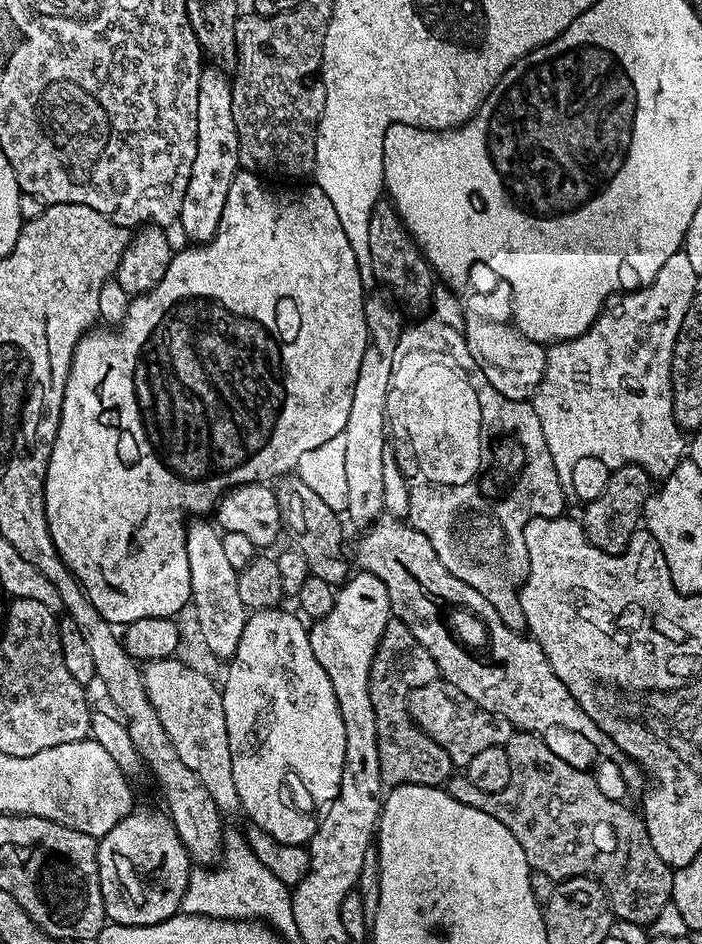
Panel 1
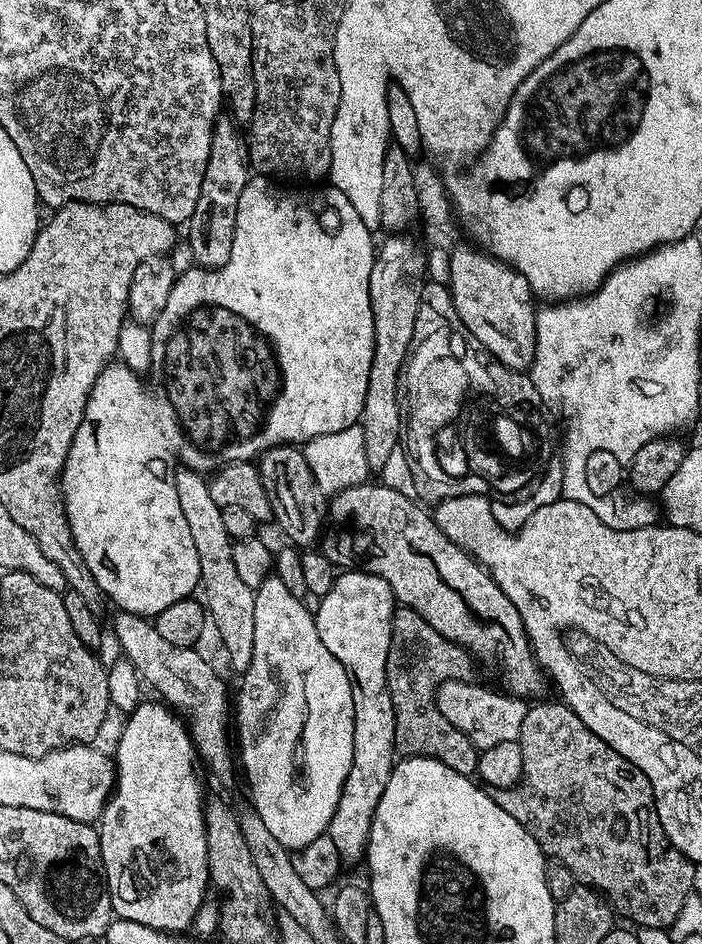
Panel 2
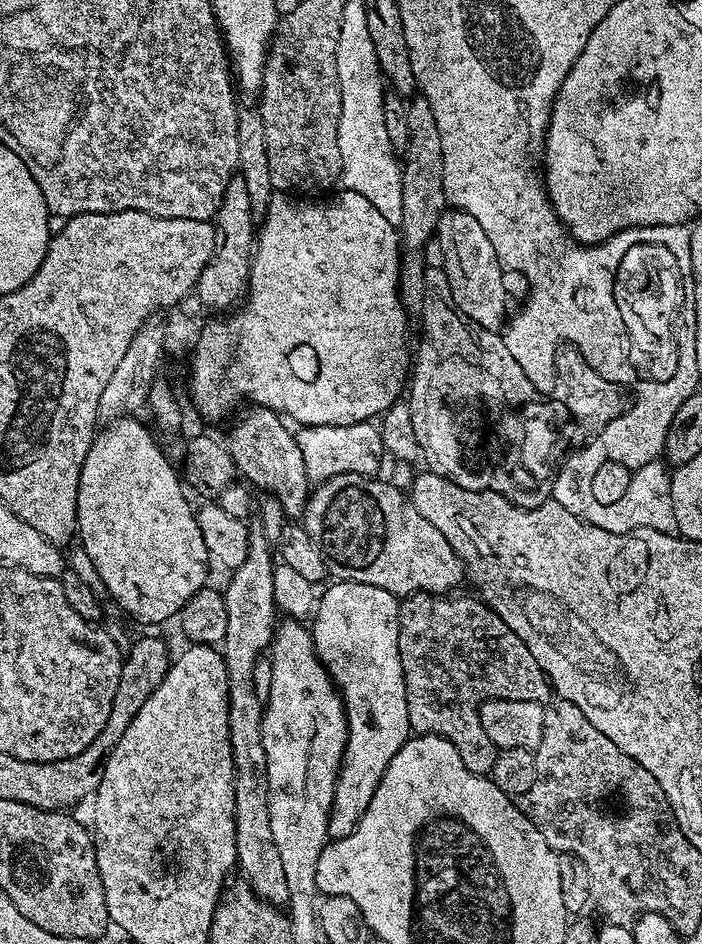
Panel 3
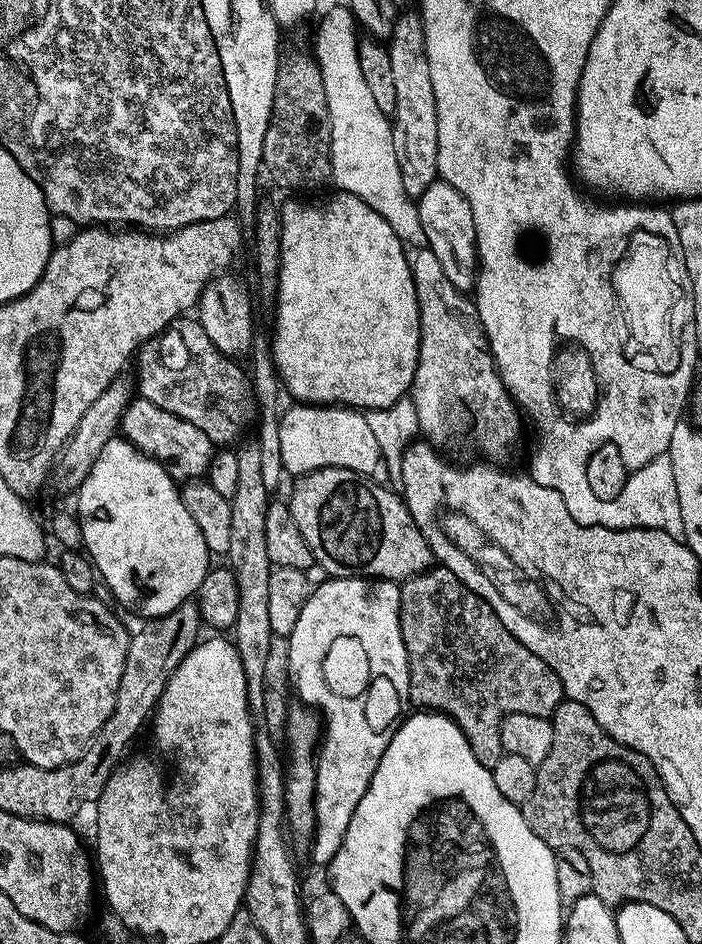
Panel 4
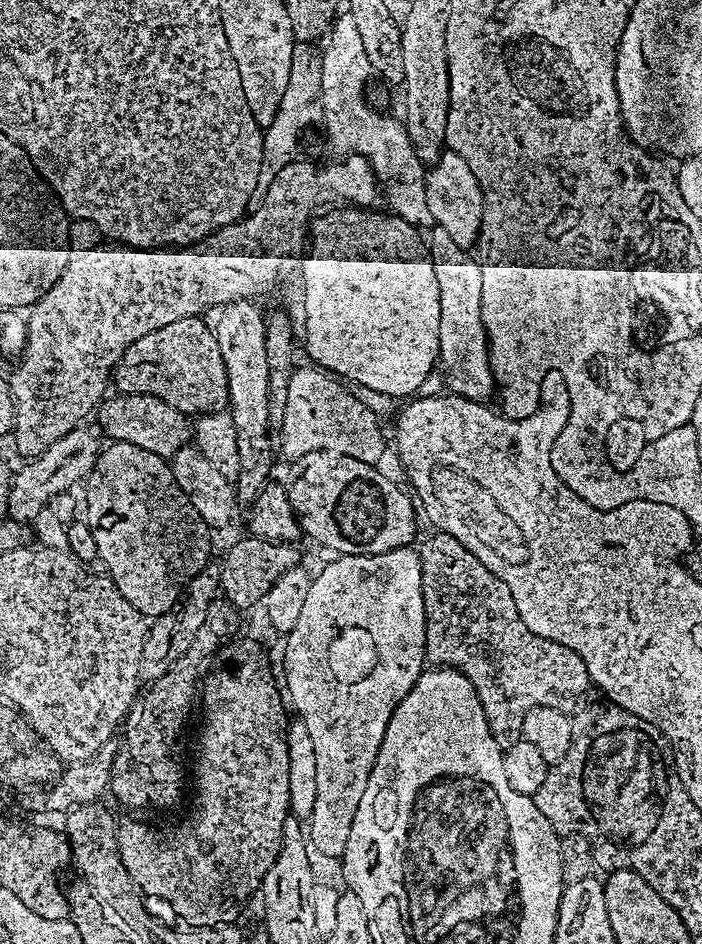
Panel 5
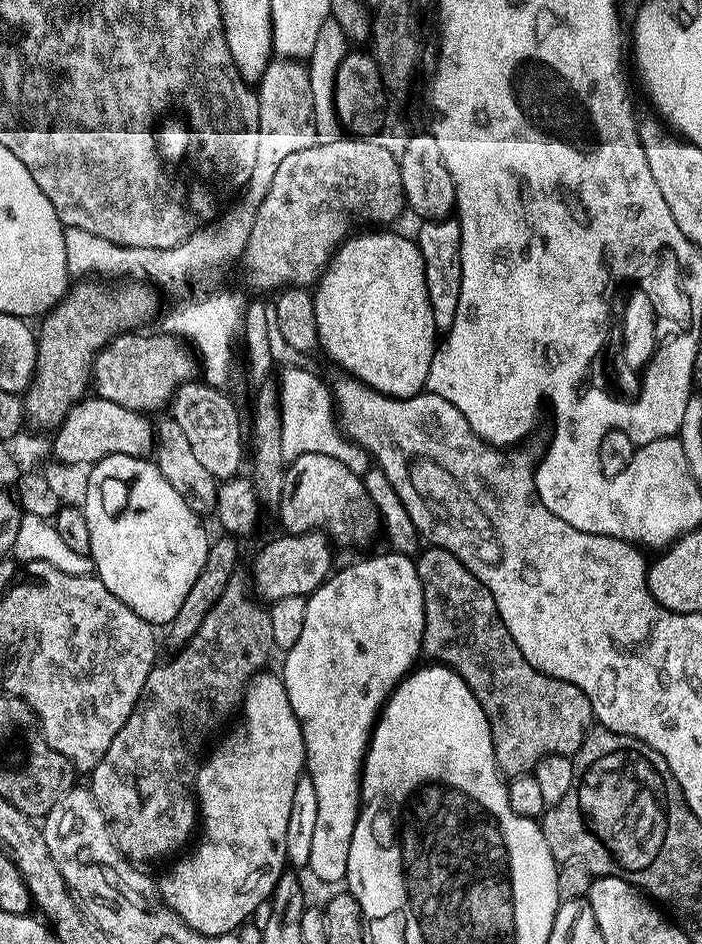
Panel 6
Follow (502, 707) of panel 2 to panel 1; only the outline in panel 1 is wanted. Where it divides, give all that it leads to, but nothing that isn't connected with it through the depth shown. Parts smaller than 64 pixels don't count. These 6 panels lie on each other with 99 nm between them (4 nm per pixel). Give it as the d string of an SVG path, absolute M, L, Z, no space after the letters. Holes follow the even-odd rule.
M443 679L418 686L408 695L408 713L420 731L426 733L438 746L442 746L445 754L452 759L453 765L466 766L474 754L488 749L490 746L505 745L513 734L510 721L501 716L478 707L462 690L445 683Z

